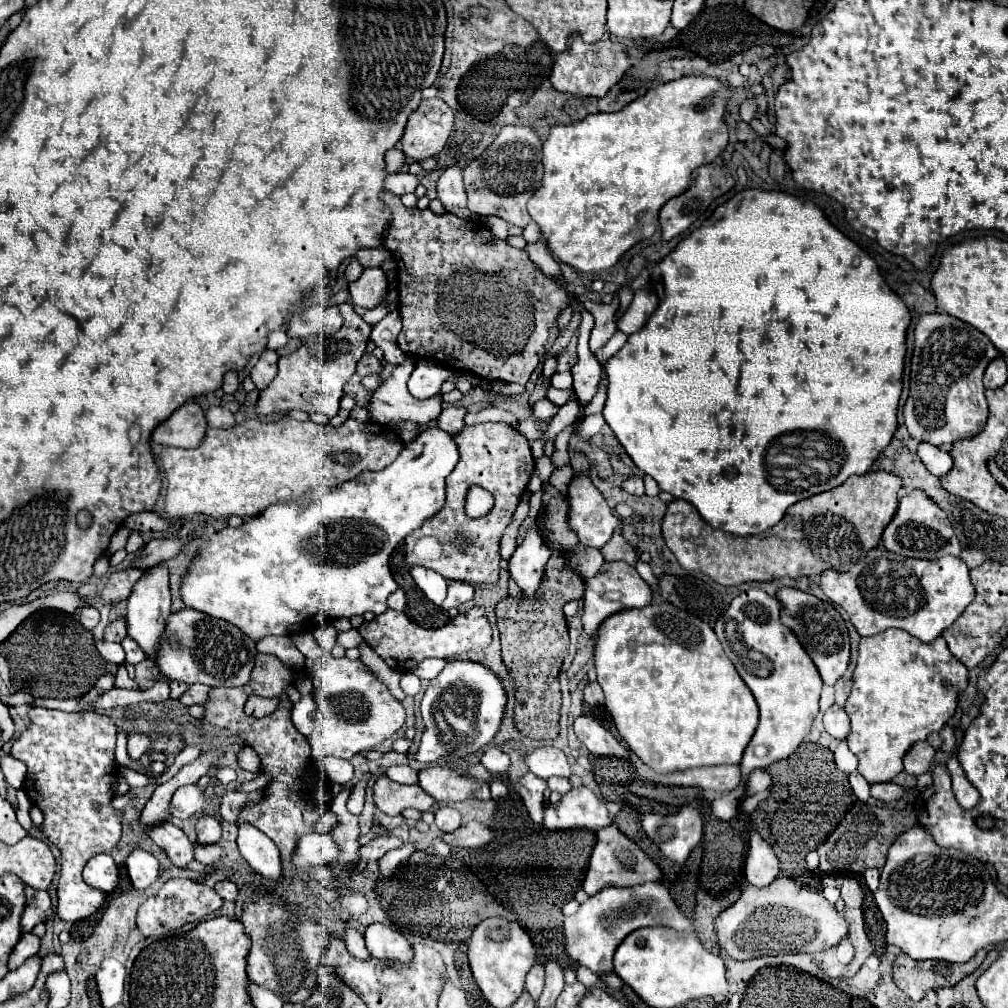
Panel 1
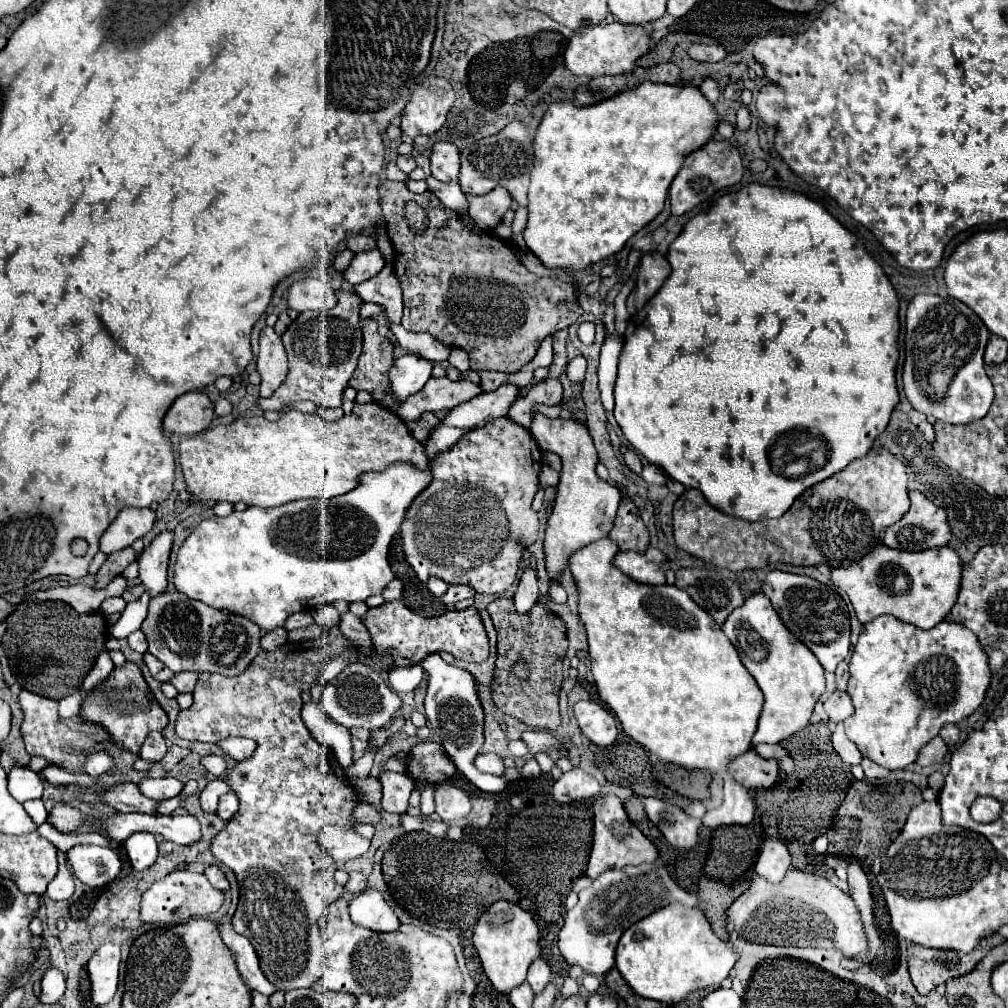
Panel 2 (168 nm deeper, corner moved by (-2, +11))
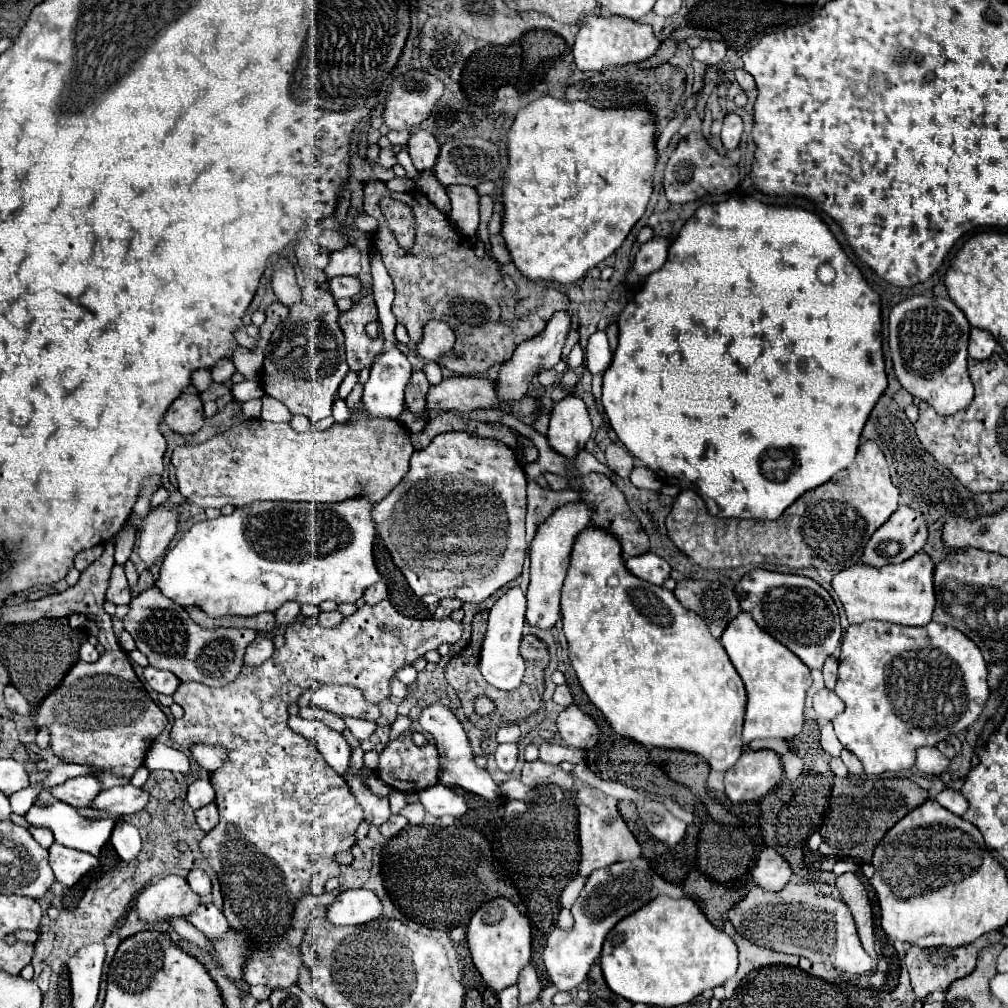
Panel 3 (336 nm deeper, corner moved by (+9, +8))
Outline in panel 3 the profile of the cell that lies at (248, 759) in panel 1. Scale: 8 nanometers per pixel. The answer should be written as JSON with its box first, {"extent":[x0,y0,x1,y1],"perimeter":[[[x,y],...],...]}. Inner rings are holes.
{"extent":[192,745,228,773],"perimeter":[[[192,745],[192,757],[198,761],[200,767],[208,769],[210,773],[216,771],[218,767],[224,765],[228,759],[228,751],[224,747],[214,747],[214,745]]]}

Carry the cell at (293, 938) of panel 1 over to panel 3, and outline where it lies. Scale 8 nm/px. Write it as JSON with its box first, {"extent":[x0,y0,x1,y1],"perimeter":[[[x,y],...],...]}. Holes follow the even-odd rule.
{"extent":[170,601,462,989],"perimeter":[[[380,601],[376,605],[362,605],[354,615],[350,617],[344,617],[342,623],[334,629],[324,629],[320,625],[308,625],[308,623],[292,623],[288,629],[286,629],[286,643],[284,647],[276,649],[274,655],[258,665],[258,667],[250,667],[250,665],[244,665],[238,679],[234,679],[232,683],[228,683],[226,687],[206,687],[202,683],[194,683],[194,681],[186,681],[186,683],[180,683],[178,691],[174,693],[174,701],[178,705],[182,705],[184,709],[184,717],[182,719],[176,719],[174,725],[172,725],[172,731],[170,731],[170,739],[179,746],[190,747],[194,743],[210,743],[210,745],[222,745],[228,749],[228,761],[216,769],[212,775],[210,775],[210,783],[216,791],[216,805],[218,805],[218,811],[220,811],[220,821],[218,825],[208,831],[204,835],[204,839],[200,841],[200,851],[204,853],[206,861],[212,865],[212,869],[216,871],[218,879],[220,879],[220,885],[222,885],[222,895],[224,895],[224,915],[228,919],[228,925],[230,929],[234,931],[242,931],[248,935],[250,939],[250,951],[248,951],[248,959],[246,959],[246,965],[244,965],[244,981],[248,985],[266,985],[270,989],[286,989],[286,987],[292,987],[298,983],[298,977],[300,977],[300,969],[304,965],[304,957],[302,957],[302,949],[300,947],[294,947],[286,941],[286,935],[292,927],[292,919],[294,919],[294,909],[296,909],[296,903],[306,897],[306,895],[322,895],[324,893],[324,883],[328,877],[336,877],[340,873],[340,865],[334,863],[334,855],[340,853],[340,851],[348,851],[356,837],[356,829],[360,825],[360,821],[364,819],[362,815],[362,807],[358,807],[358,801],[354,799],[354,795],[350,795],[350,789],[346,785],[346,781],[342,779],[342,775],[338,775],[334,769],[330,769],[326,765],[326,761],[322,759],[322,755],[318,755],[318,749],[314,747],[314,743],[310,743],[308,739],[304,739],[302,735],[296,735],[290,727],[288,727],[288,705],[298,701],[298,697],[314,683],[318,681],[320,685],[324,683],[350,683],[350,685],[356,685],[360,689],[364,689],[364,695],[370,703],[380,703],[382,699],[390,697],[390,691],[388,691],[388,683],[390,679],[394,677],[394,673],[404,667],[404,665],[412,665],[416,659],[420,659],[426,651],[430,649],[438,649],[444,641],[448,645],[454,645],[456,641],[460,641],[462,637],[462,623],[456,623],[452,621],[450,617],[446,619],[424,619],[424,621],[418,621],[418,619],[410,619],[410,617],[404,617],[400,615],[392,605],[390,601]]]}

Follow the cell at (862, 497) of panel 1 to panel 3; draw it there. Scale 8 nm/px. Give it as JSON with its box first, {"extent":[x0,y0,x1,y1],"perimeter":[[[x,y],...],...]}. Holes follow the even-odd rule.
{"extent":[666,441,900,573],"perimeter":[[[866,441],[860,445],[850,469],[840,471],[830,483],[798,497],[776,521],[714,517],[706,511],[702,497],[688,489],[674,499],[672,511],[666,517],[666,529],[670,541],[706,569],[772,563],[838,573],[862,559],[870,535],[898,509],[898,501],[900,491],[890,481],[884,453],[874,441]]]}

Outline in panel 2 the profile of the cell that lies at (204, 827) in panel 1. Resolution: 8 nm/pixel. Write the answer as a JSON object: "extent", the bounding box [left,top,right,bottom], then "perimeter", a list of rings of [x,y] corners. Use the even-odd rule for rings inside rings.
{"extent":[201,778,229,814],"perimeter":[[[217,778],[217,780],[209,782],[209,784],[203,788],[203,792],[201,792],[201,808],[203,808],[205,812],[211,812],[211,814],[213,814],[213,812],[217,810],[219,796],[223,796],[223,794],[227,794],[227,792],[229,792],[229,786],[227,786],[225,780]]]}

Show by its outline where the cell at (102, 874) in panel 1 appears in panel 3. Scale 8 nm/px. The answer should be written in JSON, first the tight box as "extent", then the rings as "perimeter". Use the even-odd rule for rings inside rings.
{"extent":[50,843,100,887],"perimeter":[[[58,843],[50,847],[50,867],[56,875],[56,881],[60,881],[66,887],[76,885],[88,871],[96,869],[98,865],[100,865],[98,857],[90,853],[76,851]]]}

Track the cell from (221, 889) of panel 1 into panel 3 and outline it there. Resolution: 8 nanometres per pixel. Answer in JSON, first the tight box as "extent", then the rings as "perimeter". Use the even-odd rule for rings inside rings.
{"extent":[186,869,212,897],"perimeter":[[[192,869],[192,871],[188,873],[186,881],[188,881],[188,885],[190,885],[198,895],[202,895],[202,897],[208,897],[208,895],[212,893],[210,877],[208,877],[208,873],[202,871],[202,869]]]}

